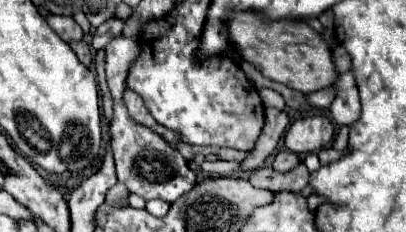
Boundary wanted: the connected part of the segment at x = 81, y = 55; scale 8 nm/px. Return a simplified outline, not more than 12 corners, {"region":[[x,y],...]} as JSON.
{"region":[[72,41],[70,47],[86,67],[92,61],[90,47],[84,41]]}

